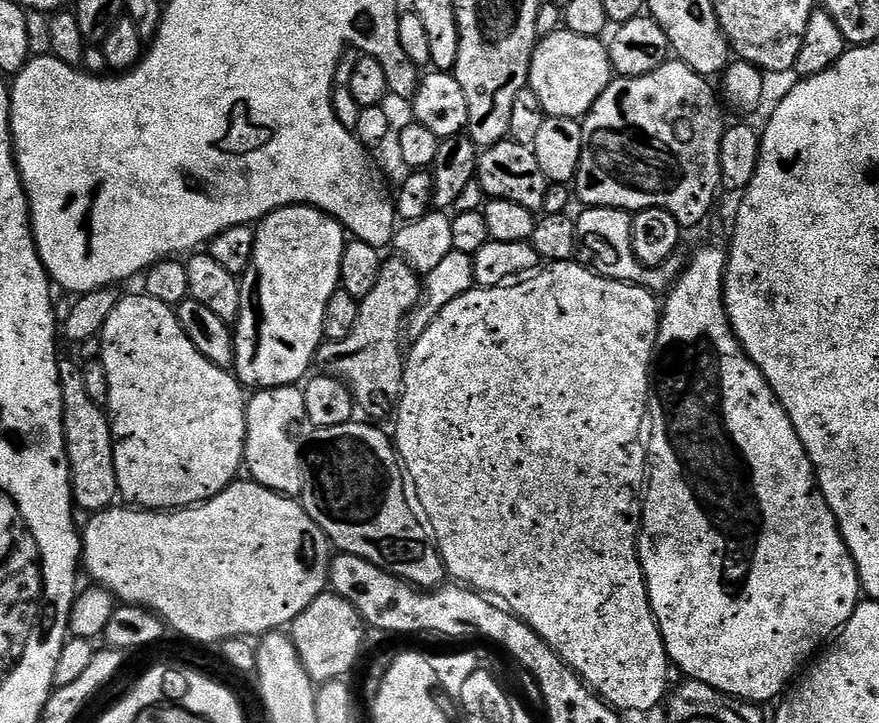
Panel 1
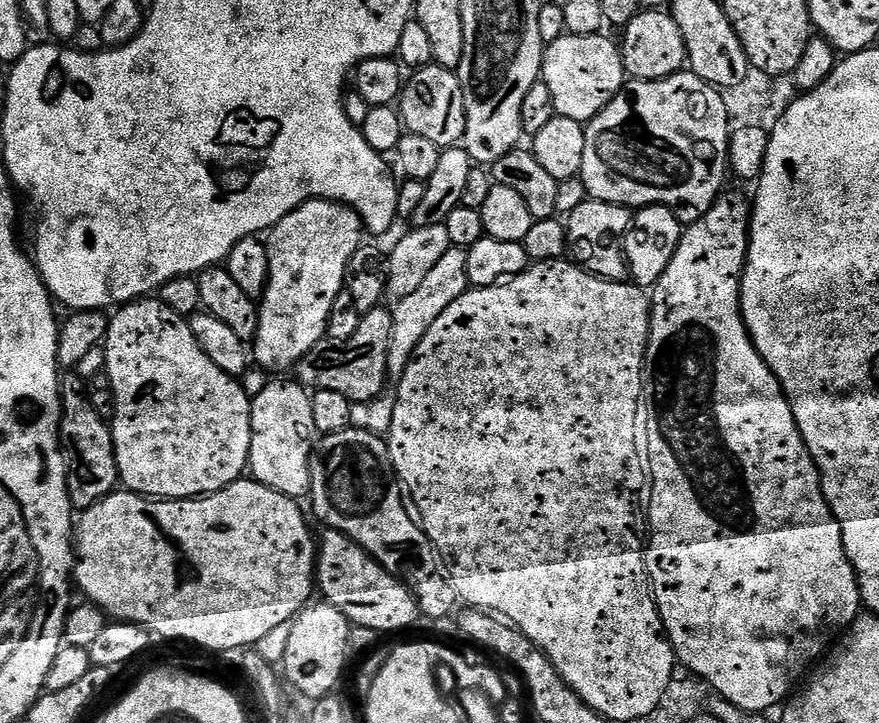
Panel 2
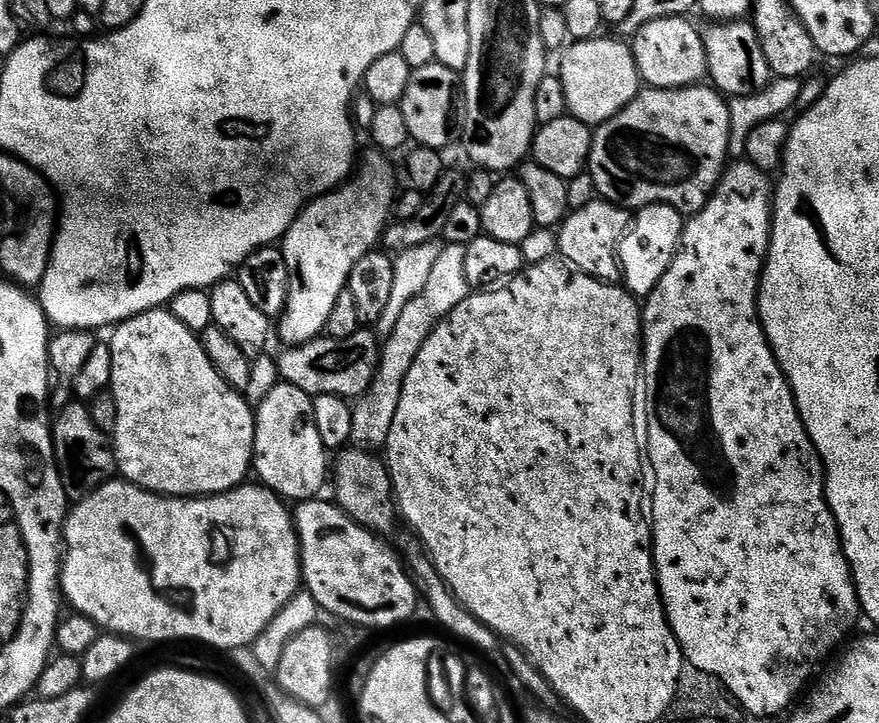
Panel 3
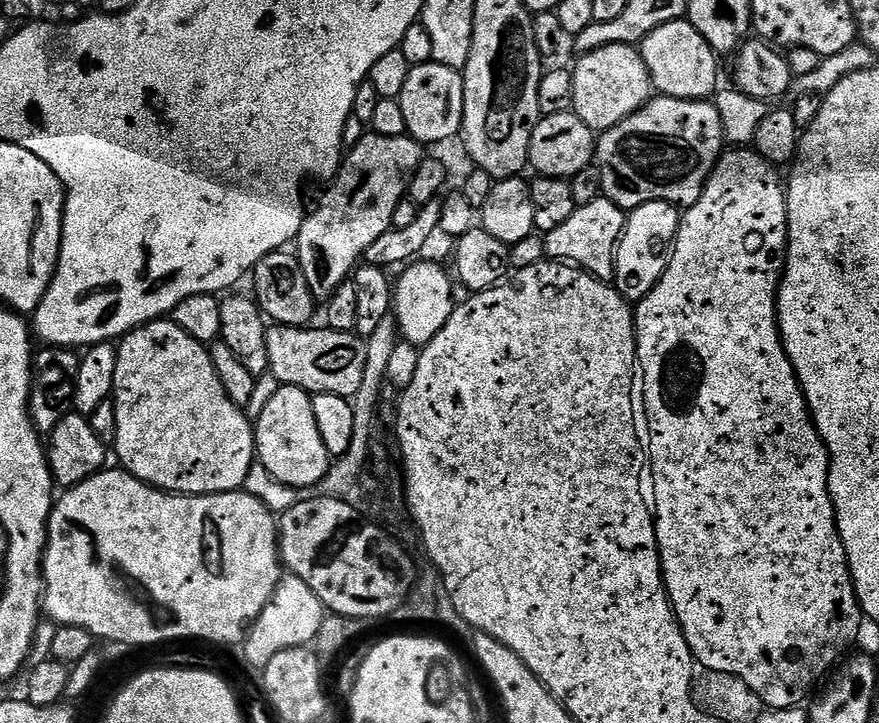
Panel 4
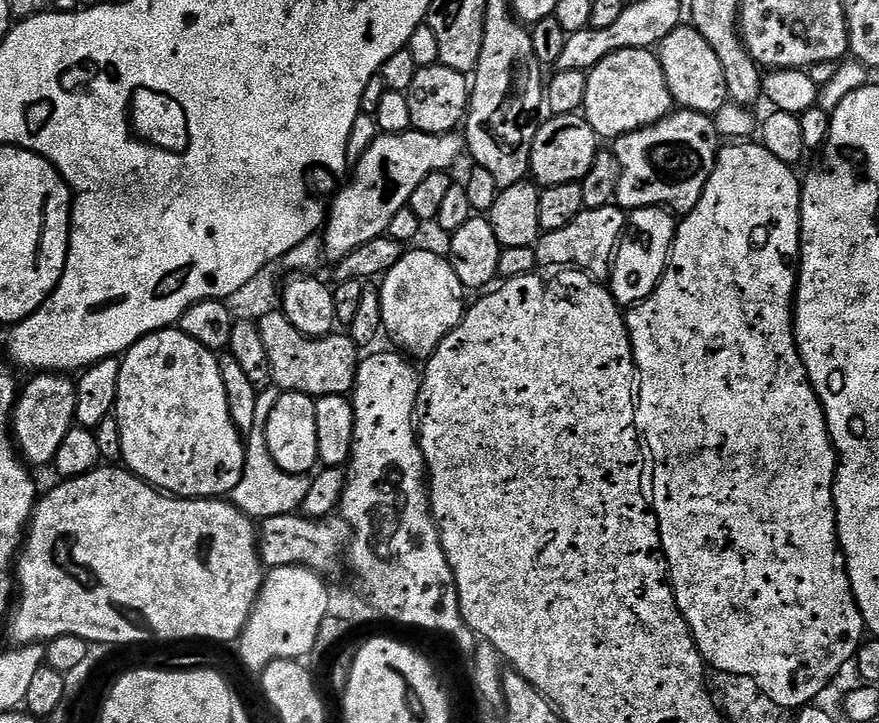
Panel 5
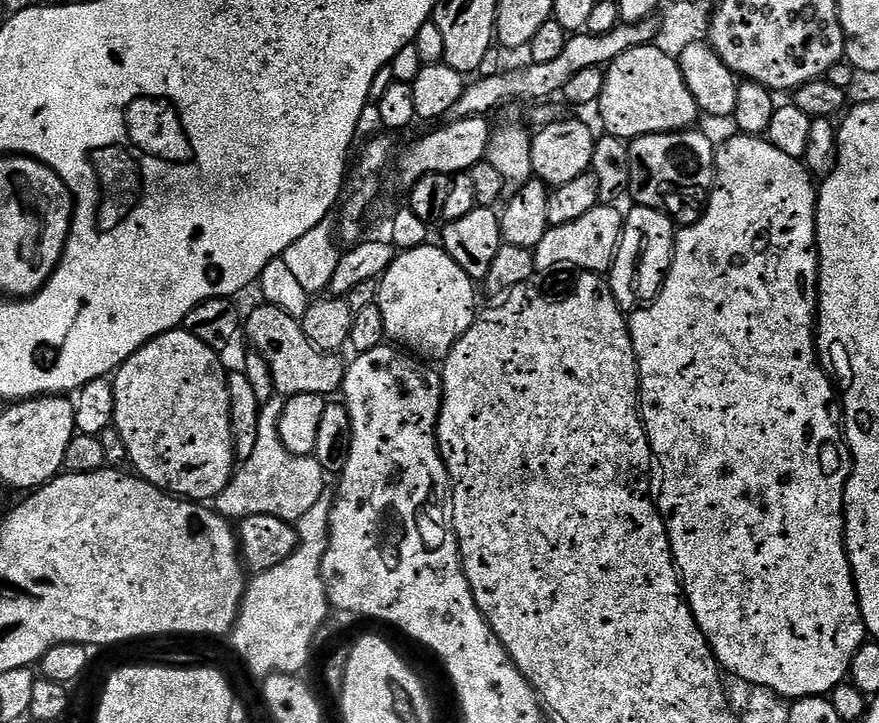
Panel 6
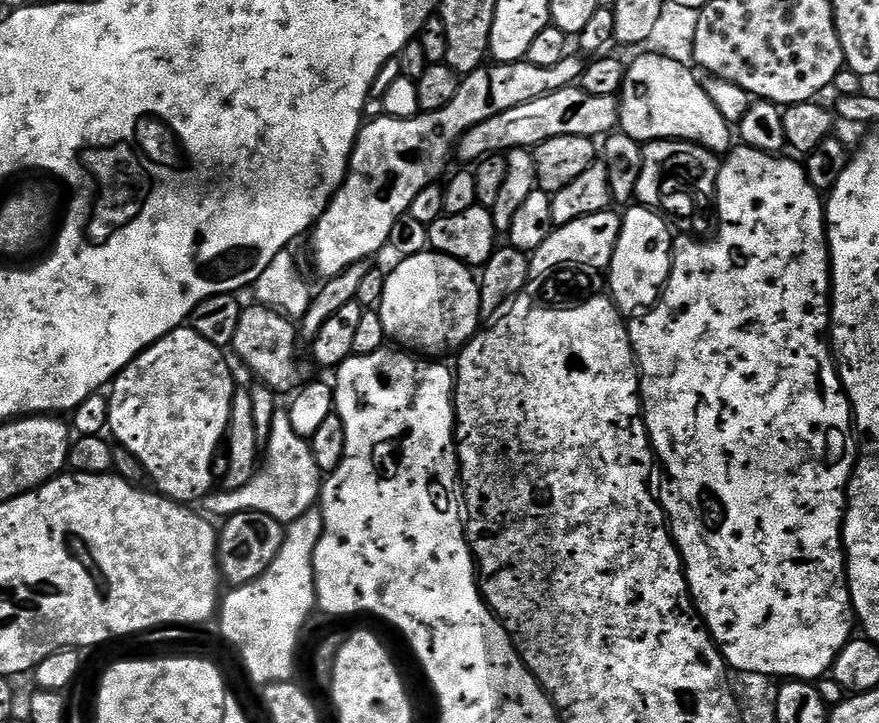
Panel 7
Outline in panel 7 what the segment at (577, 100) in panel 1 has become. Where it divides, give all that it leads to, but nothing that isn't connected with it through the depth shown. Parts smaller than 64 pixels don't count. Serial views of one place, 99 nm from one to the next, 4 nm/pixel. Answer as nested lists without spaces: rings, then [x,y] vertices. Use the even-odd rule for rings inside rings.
[[[651,50],[645,53],[624,69],[618,97],[619,131],[641,142],[686,140],[702,146],[707,152],[727,153],[734,144],[733,125],[728,124],[726,118],[718,114],[718,106],[710,102],[710,94],[706,94],[701,77],[689,65],[674,62]]]

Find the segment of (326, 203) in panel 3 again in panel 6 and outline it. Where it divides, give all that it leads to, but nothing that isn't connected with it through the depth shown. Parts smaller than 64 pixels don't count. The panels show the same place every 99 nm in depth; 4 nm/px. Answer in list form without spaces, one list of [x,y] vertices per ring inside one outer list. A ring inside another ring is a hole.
[[[483,115],[461,116],[449,119],[441,123],[433,132],[425,134],[421,140],[416,140],[404,153],[399,153],[394,168],[400,171],[400,180],[405,186],[411,186],[431,172],[438,174],[466,174],[475,164],[485,159],[488,151],[488,137],[490,135],[490,124],[487,124]]]

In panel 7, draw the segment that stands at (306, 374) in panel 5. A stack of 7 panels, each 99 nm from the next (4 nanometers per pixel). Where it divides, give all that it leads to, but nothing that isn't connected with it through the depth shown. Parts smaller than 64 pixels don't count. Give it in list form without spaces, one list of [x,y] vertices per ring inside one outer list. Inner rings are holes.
[[[256,303],[245,308],[242,318],[238,318],[238,330],[230,348],[231,351],[236,351],[237,358],[256,375],[255,379],[259,383],[277,394],[283,394],[288,391],[291,393],[301,383],[300,368],[296,365],[296,344],[298,345],[297,325],[284,313]]]

